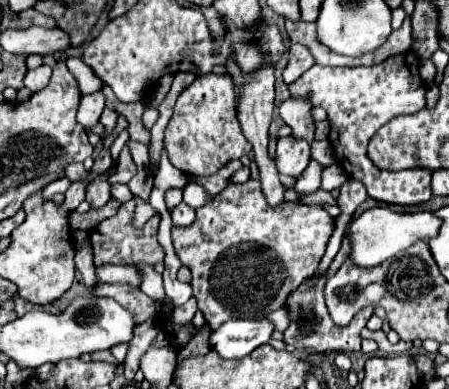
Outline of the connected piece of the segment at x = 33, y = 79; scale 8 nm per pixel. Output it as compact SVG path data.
M43 64L43 66L35 68L35 70L27 70L27 74L25 74L25 78L23 78L23 84L25 84L25 88L29 88L31 92L39 92L41 88L47 86L49 78L51 78L51 68Z

